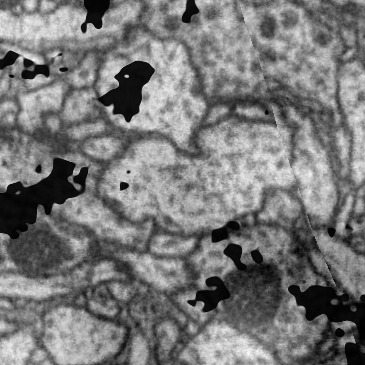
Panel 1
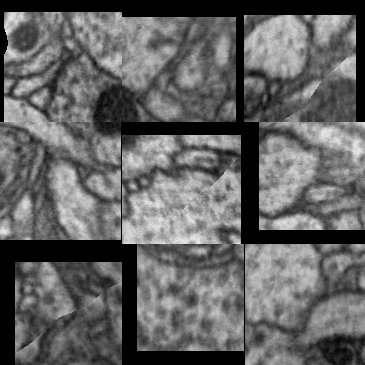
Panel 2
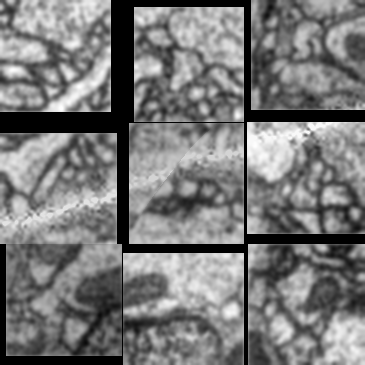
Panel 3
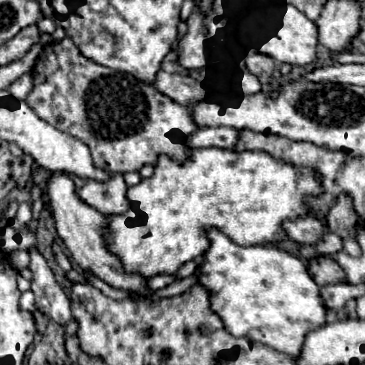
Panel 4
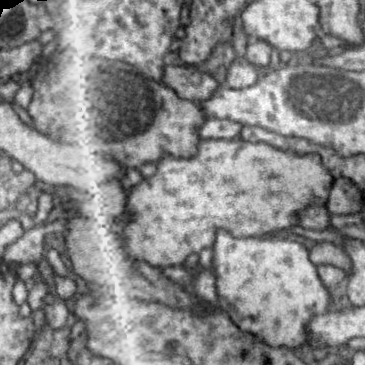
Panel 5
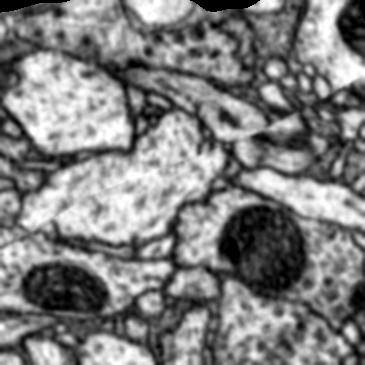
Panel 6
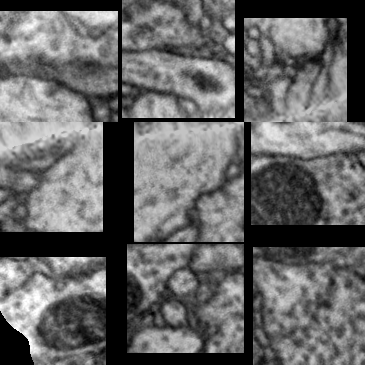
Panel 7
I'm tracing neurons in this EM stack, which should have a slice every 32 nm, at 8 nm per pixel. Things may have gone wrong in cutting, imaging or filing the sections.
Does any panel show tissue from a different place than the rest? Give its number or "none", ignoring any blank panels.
3

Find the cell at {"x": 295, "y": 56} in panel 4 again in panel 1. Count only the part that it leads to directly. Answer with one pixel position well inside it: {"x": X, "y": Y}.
{"x": 72, "y": 336}

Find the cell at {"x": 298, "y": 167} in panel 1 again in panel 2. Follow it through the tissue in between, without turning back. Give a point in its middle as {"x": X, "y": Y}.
{"x": 77, "y": 208}

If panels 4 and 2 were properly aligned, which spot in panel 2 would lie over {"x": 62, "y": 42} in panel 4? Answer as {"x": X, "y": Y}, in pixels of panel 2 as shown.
{"x": 80, "y": 56}

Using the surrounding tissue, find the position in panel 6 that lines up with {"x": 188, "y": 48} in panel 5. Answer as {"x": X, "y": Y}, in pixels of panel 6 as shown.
{"x": 202, "y": 321}

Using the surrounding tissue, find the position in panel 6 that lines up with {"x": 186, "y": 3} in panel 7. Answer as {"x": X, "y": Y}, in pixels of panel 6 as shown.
{"x": 236, "y": 39}

